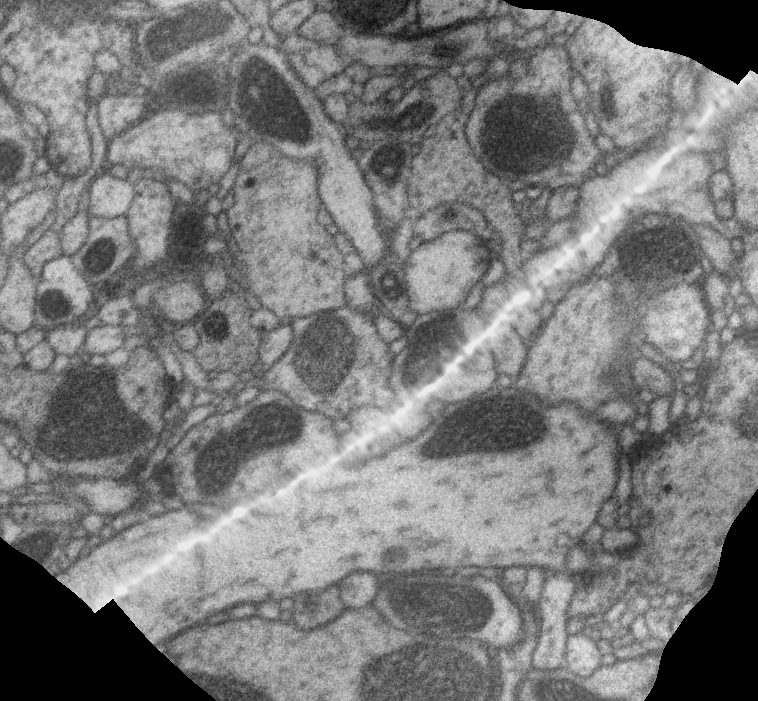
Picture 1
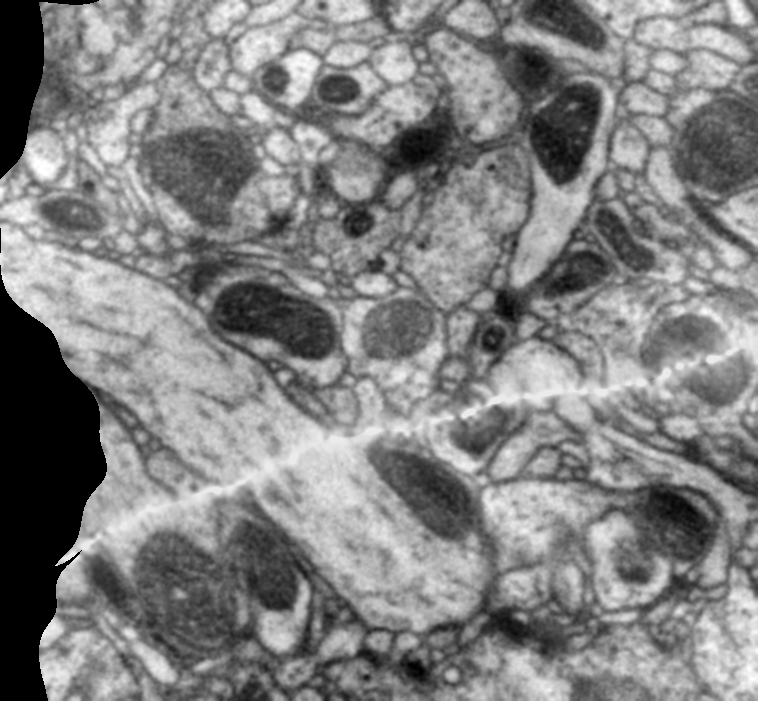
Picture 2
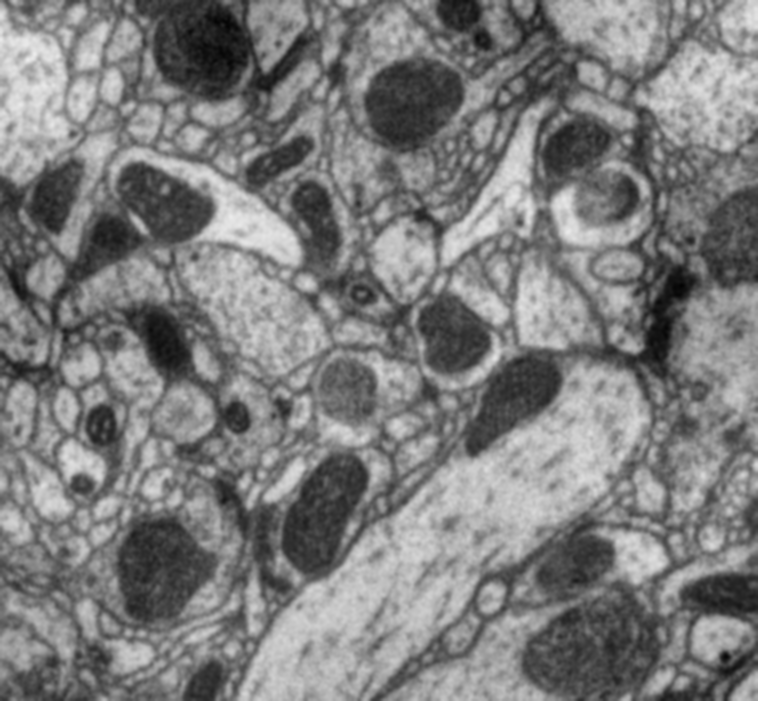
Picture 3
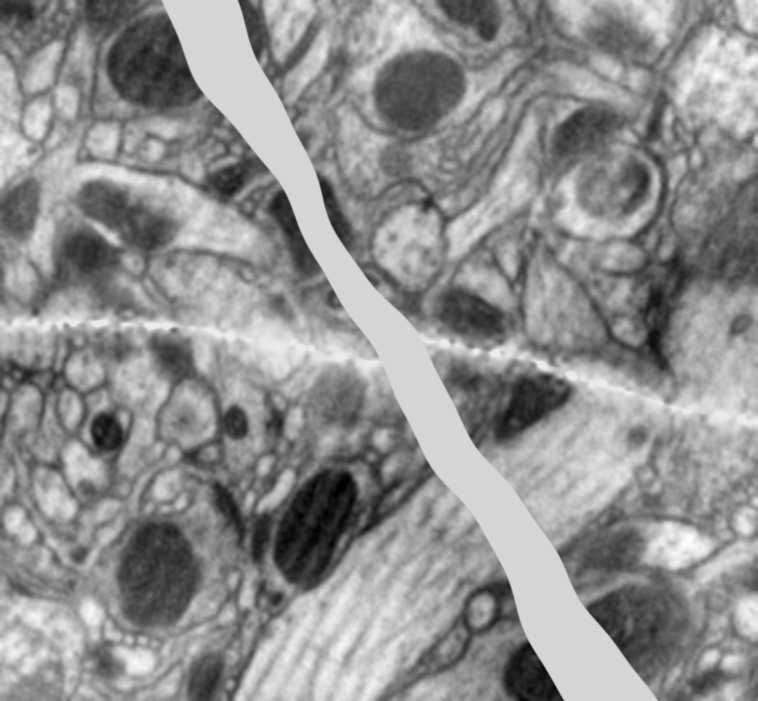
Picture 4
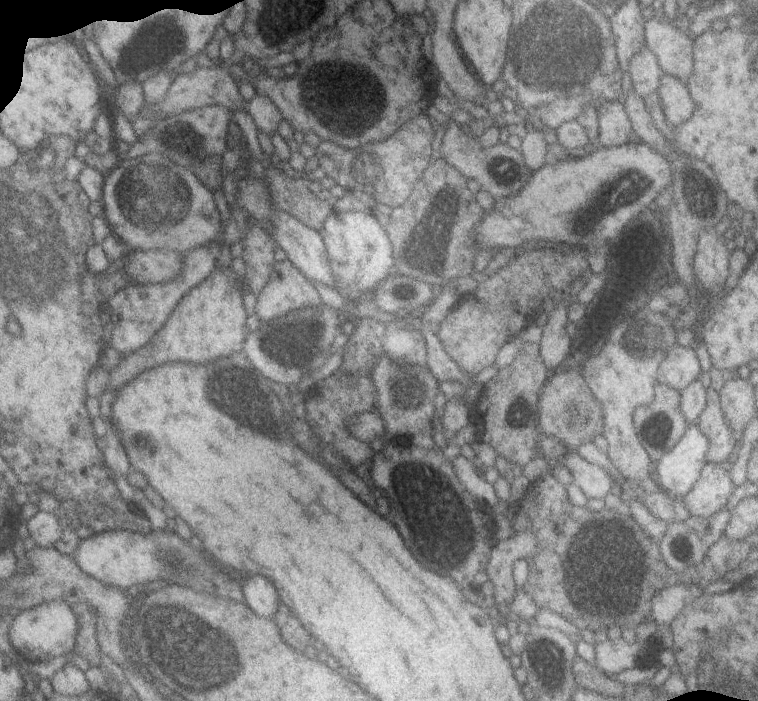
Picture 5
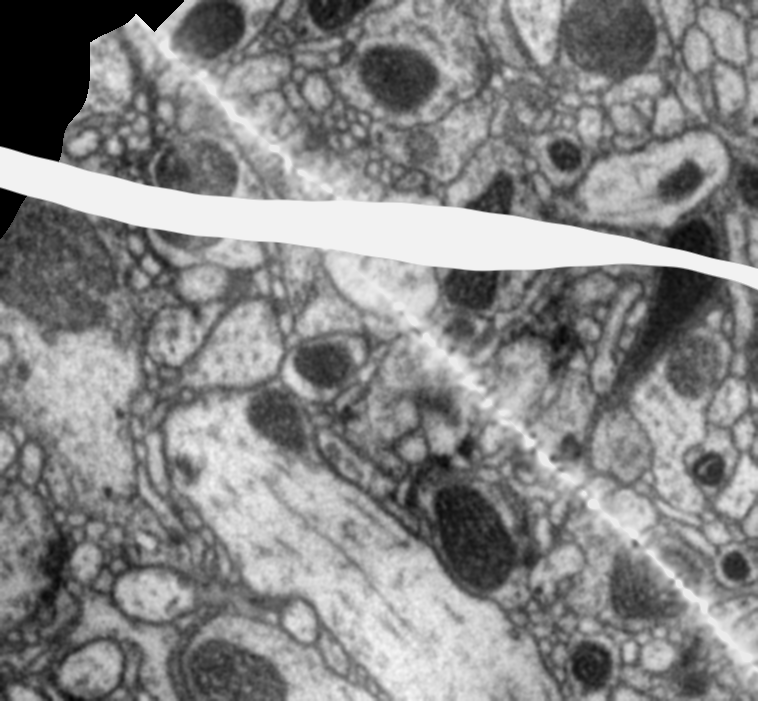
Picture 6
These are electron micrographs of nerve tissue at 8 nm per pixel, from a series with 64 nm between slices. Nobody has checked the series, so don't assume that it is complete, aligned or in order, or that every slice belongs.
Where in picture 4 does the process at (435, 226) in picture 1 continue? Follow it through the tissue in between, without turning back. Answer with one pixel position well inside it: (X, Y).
(407, 191)

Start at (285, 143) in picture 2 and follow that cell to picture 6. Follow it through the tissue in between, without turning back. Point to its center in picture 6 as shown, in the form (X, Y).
(635, 511)

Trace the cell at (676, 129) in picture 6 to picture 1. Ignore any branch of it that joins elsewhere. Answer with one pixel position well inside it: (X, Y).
(287, 21)

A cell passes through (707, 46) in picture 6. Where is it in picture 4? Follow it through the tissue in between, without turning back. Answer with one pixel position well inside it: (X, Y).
(66, 95)

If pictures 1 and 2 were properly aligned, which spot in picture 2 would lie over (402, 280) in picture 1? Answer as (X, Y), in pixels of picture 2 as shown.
(502, 347)

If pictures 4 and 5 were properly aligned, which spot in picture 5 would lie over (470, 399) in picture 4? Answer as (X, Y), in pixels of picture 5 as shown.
(316, 409)

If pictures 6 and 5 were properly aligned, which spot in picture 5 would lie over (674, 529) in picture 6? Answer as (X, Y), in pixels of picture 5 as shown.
(621, 500)

